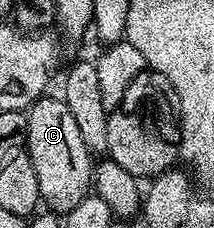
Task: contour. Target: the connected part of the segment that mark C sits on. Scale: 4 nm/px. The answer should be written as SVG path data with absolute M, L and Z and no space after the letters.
M41 98L31 104L26 116L25 150L37 173L40 200L46 206L48 203L52 212L69 212L73 205L77 205L77 201L81 201L92 190L93 156L87 150L85 141L81 141L81 132L73 121L73 113L69 113L69 105L65 105L62 98Z

